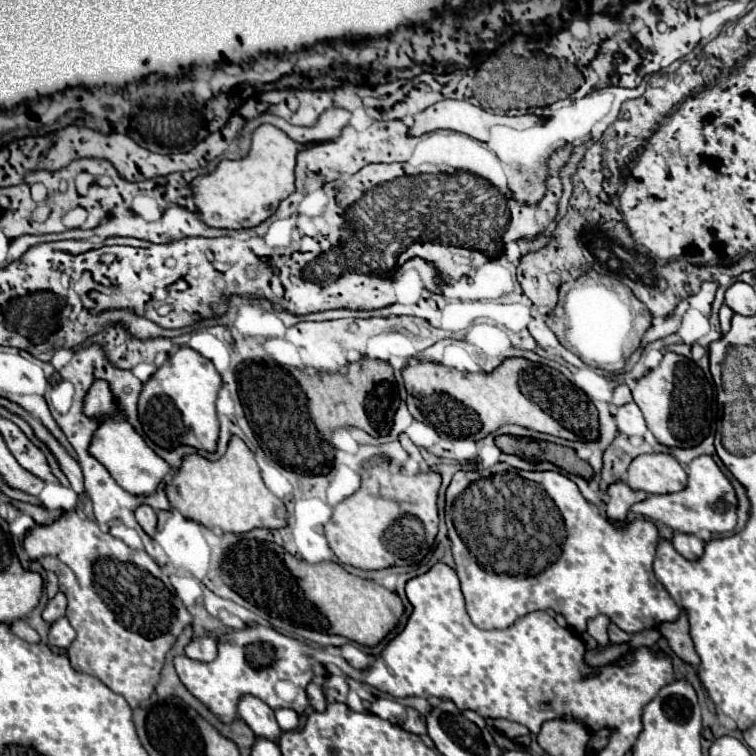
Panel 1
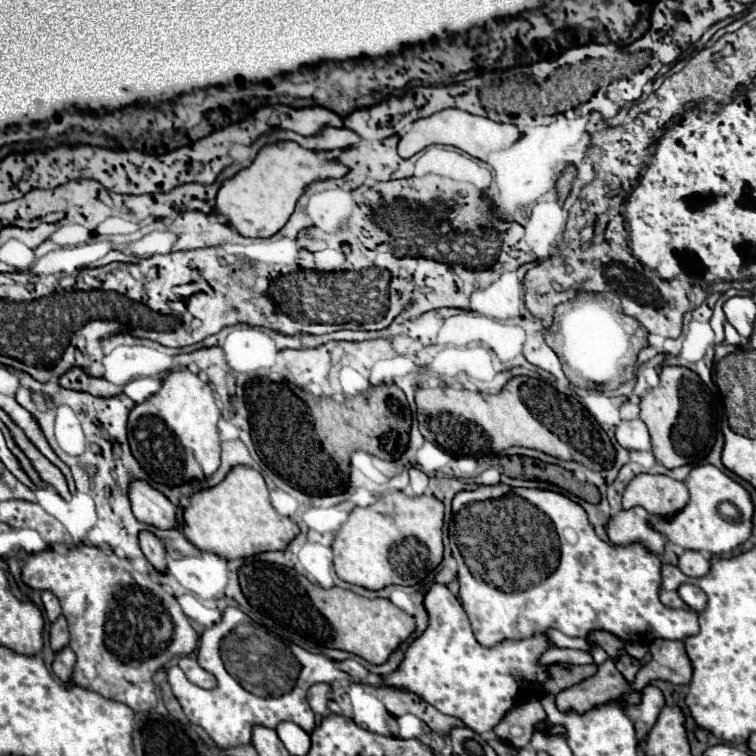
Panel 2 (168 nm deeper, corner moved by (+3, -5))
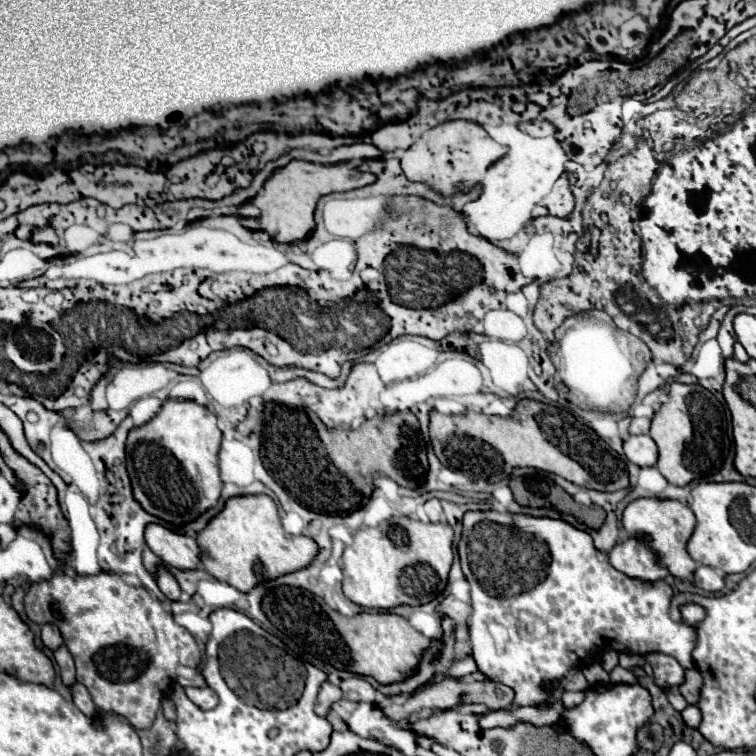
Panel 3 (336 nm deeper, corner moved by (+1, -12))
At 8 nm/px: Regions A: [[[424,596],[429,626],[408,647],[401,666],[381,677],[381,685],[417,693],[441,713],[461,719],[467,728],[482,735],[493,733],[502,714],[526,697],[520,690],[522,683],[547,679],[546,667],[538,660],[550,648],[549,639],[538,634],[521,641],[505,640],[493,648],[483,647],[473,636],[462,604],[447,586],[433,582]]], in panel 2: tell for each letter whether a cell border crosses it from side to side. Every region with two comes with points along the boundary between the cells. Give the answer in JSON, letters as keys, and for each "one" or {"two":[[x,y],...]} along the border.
{"A":"one"}

